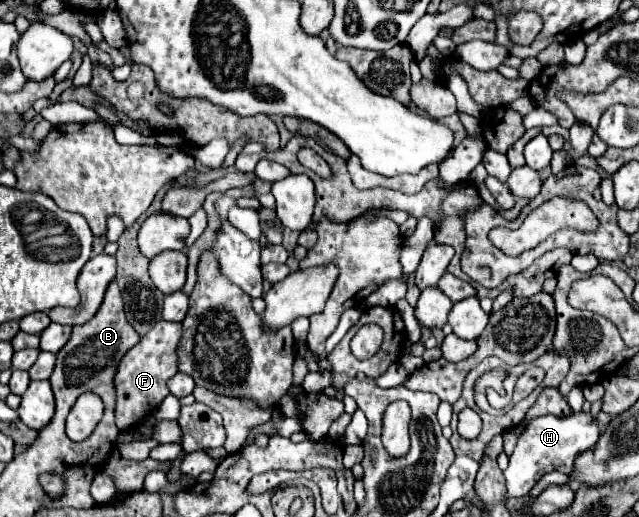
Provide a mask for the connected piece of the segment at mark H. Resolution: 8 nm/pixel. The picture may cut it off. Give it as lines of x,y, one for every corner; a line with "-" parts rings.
584,411
572,413
568,417
544,415
530,421
526,431
518,437
518,443
509,456
508,467
503,471
507,488
506,499
526,497
530,489
538,483
538,479
550,471
570,473
574,457
586,449
592,449
598,437
600,437
598,421
592,417
592,413

